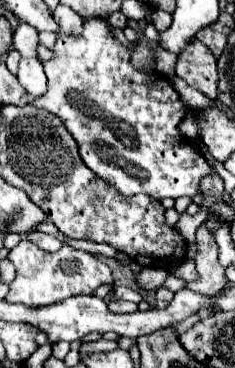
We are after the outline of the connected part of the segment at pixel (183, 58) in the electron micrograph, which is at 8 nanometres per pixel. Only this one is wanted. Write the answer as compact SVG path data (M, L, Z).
M197 39L179 53L177 77L185 79L193 89L199 89L209 99L217 99L217 65L213 53Z

